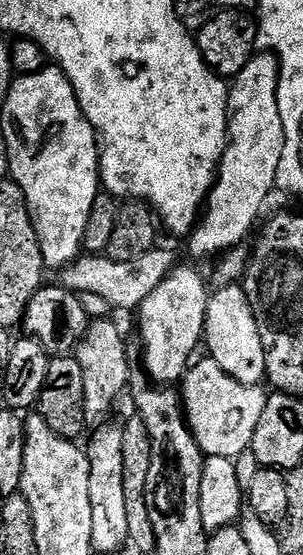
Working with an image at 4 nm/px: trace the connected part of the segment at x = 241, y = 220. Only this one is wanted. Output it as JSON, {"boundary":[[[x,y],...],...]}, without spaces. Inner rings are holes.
{"boundary":[[[255,53],[242,72],[234,77],[229,91],[229,138],[226,153],[219,163],[219,174],[211,194],[207,197],[201,222],[189,236],[191,251],[195,255],[222,256],[240,246],[243,238],[255,227],[263,206],[267,203],[271,191],[276,190],[275,178],[281,162],[282,149],[286,141],[286,131],[282,125],[282,115],[278,112],[278,89],[280,82],[280,64],[271,53]]]}

